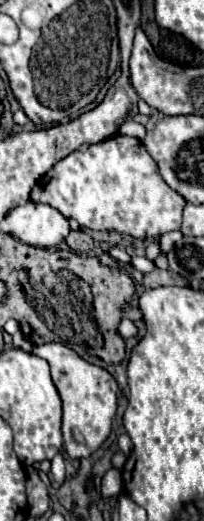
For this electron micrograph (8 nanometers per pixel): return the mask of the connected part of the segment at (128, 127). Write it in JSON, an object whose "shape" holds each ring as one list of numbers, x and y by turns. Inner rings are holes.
{"shape":[[128,116,126,121,120,127,119,133,122,135,136,137,139,140,143,140,146,136,146,128]]}

